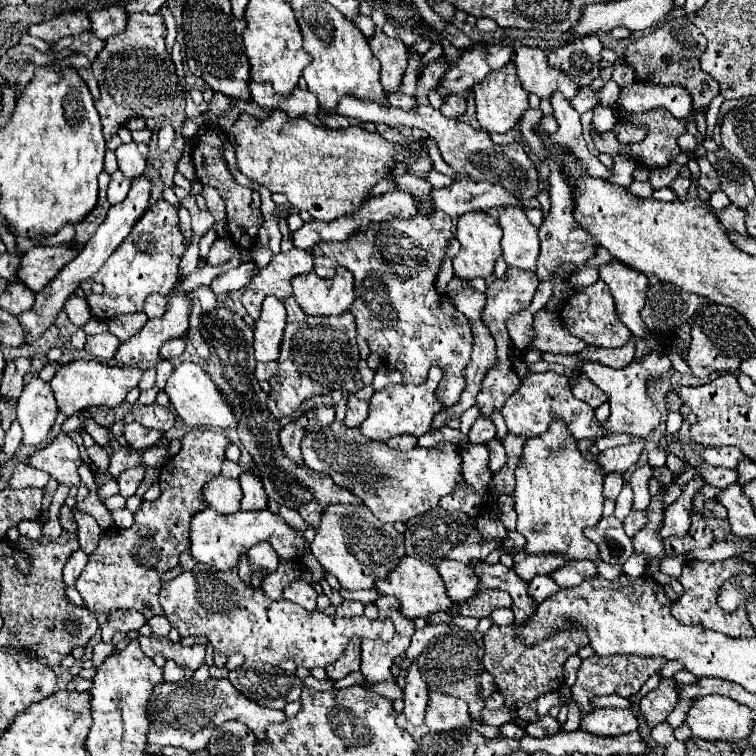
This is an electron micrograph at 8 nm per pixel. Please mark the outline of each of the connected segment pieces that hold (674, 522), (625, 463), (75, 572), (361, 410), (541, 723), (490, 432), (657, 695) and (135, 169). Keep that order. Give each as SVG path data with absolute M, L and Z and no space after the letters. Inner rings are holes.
M700 476L689 481L677 502L673 502L673 504L665 510L663 528L661 528L661 532L659 532L663 538L667 538L667 536L679 536L679 538L683 538L683 536L689 532L689 528L691 528L689 508L692 506L693 495L703 485L703 479Z
M633 440L631 444L615 446L615 448L609 448L609 450L601 452L597 456L597 460L601 464L603 474L609 474L609 472L623 474L625 470L629 470L639 460L643 448L645 448L645 442L643 440Z
M77 550L75 554L71 554L71 558L67 560L65 570L63 570L63 580L65 580L65 584L75 584L75 580L79 578L81 570L83 570L85 564L87 564L87 558L89 558L89 556L87 556L83 550Z
M351 396L351 398L349 398L349 404L347 404L345 424L351 426L351 428L353 428L353 426L359 426L359 424L367 418L367 412L369 412L369 402Z
M543 716L541 720L537 720L537 722L531 722L531 724L527 724L525 726L525 734L529 734L529 736L549 736L549 734L555 734L555 732L559 732L559 728L561 728L561 724L553 718L553 716Z
M479 416L467 436L469 436L471 444L483 444L483 442L487 442L487 440L497 436L497 428L495 428L495 424L491 420Z
M663 678L655 690L651 690L645 698L641 698L639 708L649 726L661 724L675 708L679 700L679 692L675 692L675 680Z
M121 144L117 150L117 162L119 162L119 170L127 176L127 178L137 178L141 176L141 172L145 170L147 164L147 154L149 154L149 146L147 144Z

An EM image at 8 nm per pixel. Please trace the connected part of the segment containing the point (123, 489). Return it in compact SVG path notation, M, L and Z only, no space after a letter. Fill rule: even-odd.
M135 466L135 468L129 468L129 470L121 472L121 474L119 474L119 478L117 478L119 494L121 494L121 496L125 496L125 498L133 496L133 494L135 494L135 490L137 490L137 486L139 486L139 484L141 484L141 480L143 480L143 474L145 474L143 466Z

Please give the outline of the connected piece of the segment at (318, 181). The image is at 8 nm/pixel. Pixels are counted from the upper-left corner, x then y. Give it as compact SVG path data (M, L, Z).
M281 108L273 110L263 120L253 118L251 114L241 114L239 120L233 124L233 130L229 132L229 140L235 148L237 168L241 174L245 174L259 186L269 188L271 192L285 194L297 210L307 210L315 220L323 222L357 212L365 202L369 190L387 176L387 170L395 168L395 164L399 162L407 164L411 168L411 174L419 178L423 178L433 168L427 152L423 152L421 158L413 158L403 146L383 140L377 132L371 134L359 126L329 130L311 124L307 118L289 118Z

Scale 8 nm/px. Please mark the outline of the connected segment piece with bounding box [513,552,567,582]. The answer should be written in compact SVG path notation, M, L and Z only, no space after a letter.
M517 552L513 558L515 558L515 566L513 566L515 572L523 576L523 580L527 582L537 574L551 574L567 564L563 556L531 556L527 552Z

